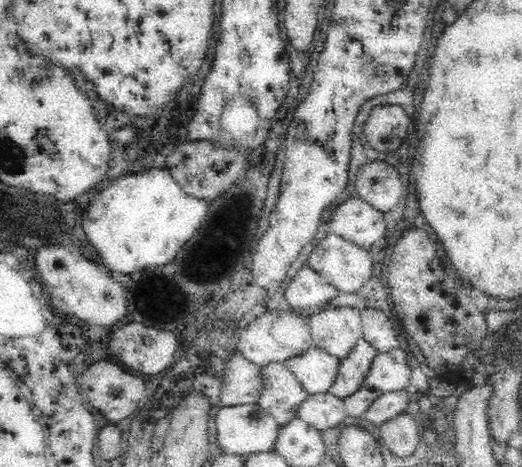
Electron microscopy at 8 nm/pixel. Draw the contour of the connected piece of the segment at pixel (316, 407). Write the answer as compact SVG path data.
M328 391L325 393L308 394L298 405L298 416L321 431L335 427L348 415L344 399Z

